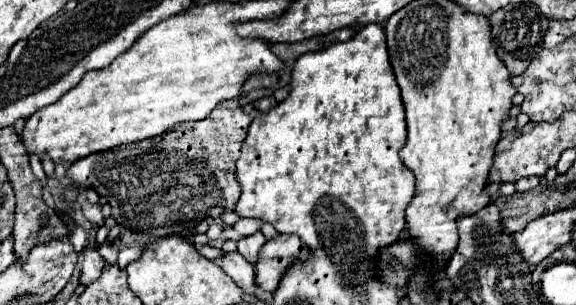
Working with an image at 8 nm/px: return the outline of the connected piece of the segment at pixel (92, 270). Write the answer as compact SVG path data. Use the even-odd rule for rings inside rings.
M96 248L84 252L84 260L82 260L82 268L80 268L80 284L82 286L92 284L100 276L102 266L104 266L102 262L104 262L104 258L98 254Z

